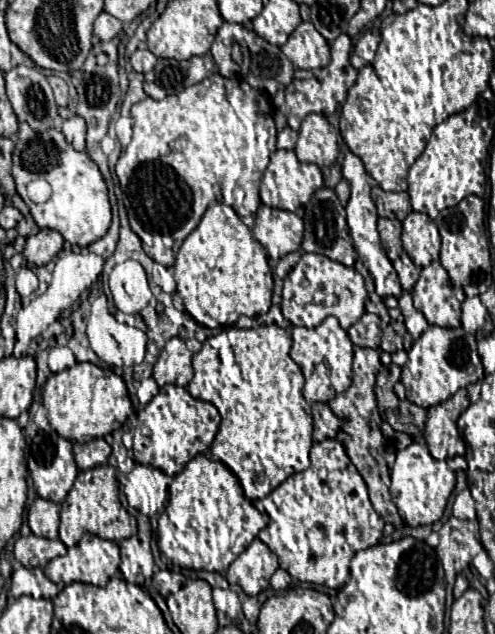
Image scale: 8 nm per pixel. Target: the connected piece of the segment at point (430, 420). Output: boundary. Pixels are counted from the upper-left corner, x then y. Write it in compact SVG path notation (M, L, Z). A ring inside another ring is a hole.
M462 388L443 404L431 406L427 410L425 442L433 458L447 460L465 455L466 444L459 433L457 420L469 405L468 392Z

